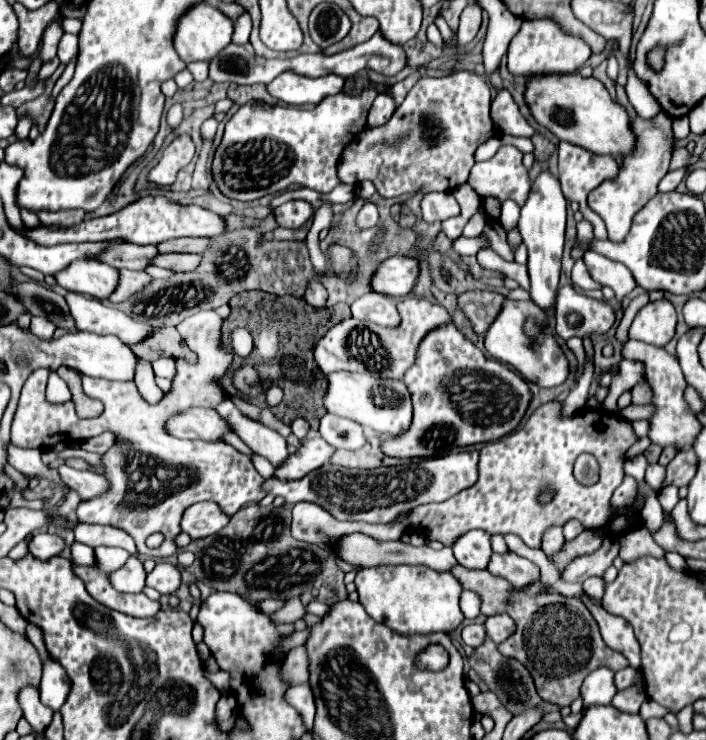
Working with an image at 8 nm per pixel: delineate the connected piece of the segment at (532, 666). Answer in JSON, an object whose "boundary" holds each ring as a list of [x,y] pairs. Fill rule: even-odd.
{"boundary":[[[452,566],[452,574],[460,578],[462,590],[476,592],[482,606],[490,606],[490,614],[506,612],[514,618],[518,626],[516,634],[504,640],[498,648],[504,656],[520,660],[532,672],[538,694],[544,700],[558,706],[570,706],[572,700],[580,696],[580,686],[592,670],[606,666],[616,672],[628,666],[628,660],[620,652],[614,652],[604,644],[596,620],[580,600],[566,598],[558,592],[532,598],[508,584],[504,578],[496,578],[486,570]]]}

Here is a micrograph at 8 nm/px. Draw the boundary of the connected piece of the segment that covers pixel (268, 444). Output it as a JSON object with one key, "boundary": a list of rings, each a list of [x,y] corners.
{"boundary":[[[226,398],[224,402],[220,402],[220,406],[214,408],[218,412],[218,416],[222,416],[222,420],[228,420],[228,426],[232,428],[232,432],[236,436],[242,438],[242,442],[256,454],[266,456],[274,466],[280,466],[286,456],[286,440],[272,428],[256,422],[256,420],[248,420],[248,416],[244,416],[230,398]]]}

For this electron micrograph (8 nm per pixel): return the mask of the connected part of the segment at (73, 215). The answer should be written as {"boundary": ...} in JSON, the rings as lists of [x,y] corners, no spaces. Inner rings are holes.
{"boundary":[[[40,210],[36,214],[38,214],[40,222],[46,226],[74,226],[80,220],[84,220],[84,216],[86,216],[84,210],[58,210],[58,212]]]}

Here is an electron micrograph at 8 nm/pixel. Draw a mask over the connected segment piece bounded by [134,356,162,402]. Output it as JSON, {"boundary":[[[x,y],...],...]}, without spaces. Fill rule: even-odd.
{"boundary":[[[136,358],[136,370],[134,370],[134,382],[140,390],[140,394],[148,400],[148,402],[158,402],[162,398],[162,390],[156,386],[154,382],[154,372],[152,366],[148,364],[148,360],[144,358]]]}

